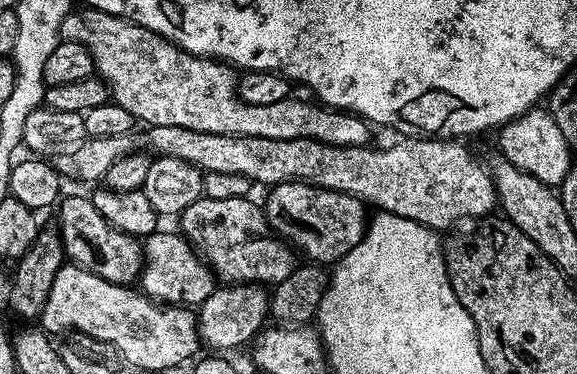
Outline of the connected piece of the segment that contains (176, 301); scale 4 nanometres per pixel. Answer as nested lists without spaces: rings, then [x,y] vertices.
[[[155,231],[145,238],[144,260],[140,274],[140,289],[159,303],[199,307],[216,288],[214,270],[196,252],[181,232]]]

